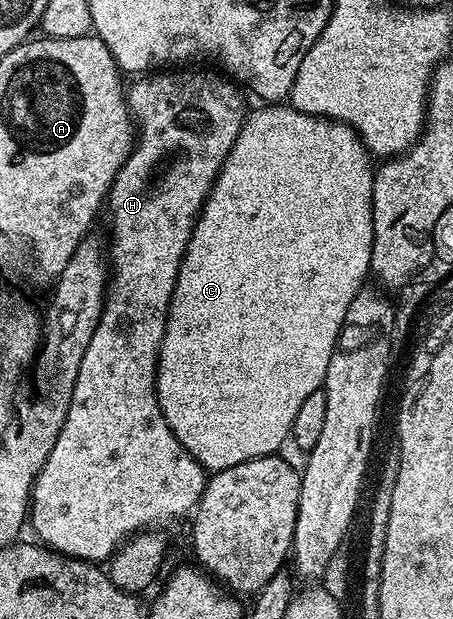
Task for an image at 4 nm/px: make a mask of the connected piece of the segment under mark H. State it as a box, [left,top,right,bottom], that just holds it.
[30,68,246,563]

